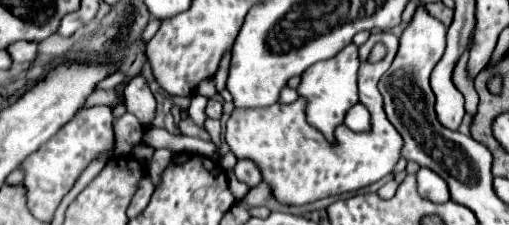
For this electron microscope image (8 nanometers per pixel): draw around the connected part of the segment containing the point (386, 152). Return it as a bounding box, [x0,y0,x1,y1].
[224,32,402,206]

